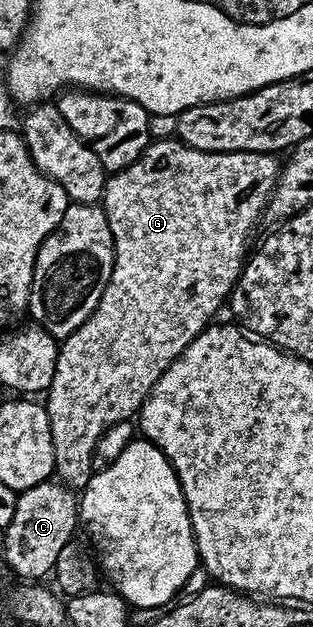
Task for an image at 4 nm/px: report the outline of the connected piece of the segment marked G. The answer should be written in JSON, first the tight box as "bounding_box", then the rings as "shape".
{"bounding_box":[45,136,281,492],"shape":[[[168,136],[158,140],[153,140],[145,148],[145,152],[141,152],[141,156],[137,160],[133,160],[133,164],[129,164],[129,168],[124,170],[114,171],[108,177],[107,188],[103,191],[103,196],[101,199],[101,205],[104,212],[107,214],[107,219],[109,220],[109,228],[113,232],[113,240],[115,241],[115,263],[113,264],[113,272],[109,276],[109,284],[105,284],[105,292],[101,292],[101,300],[97,304],[97,308],[85,320],[85,324],[81,324],[81,328],[77,328],[69,335],[69,337],[62,339],[61,345],[58,347],[58,354],[56,356],[56,371],[53,372],[52,384],[45,391],[45,405],[47,407],[47,415],[49,416],[49,432],[53,436],[53,460],[55,461],[55,472],[54,477],[58,481],[62,482],[68,490],[74,490],[76,492],[83,491],[84,488],[89,484],[93,473],[93,467],[91,461],[95,455],[95,445],[97,440],[101,440],[101,436],[105,433],[110,426],[114,426],[116,422],[125,422],[134,419],[138,415],[139,410],[142,408],[143,402],[146,401],[148,396],[150,396],[151,389],[154,385],[161,379],[162,374],[167,368],[179,356],[185,352],[185,348],[191,341],[199,335],[203,330],[207,329],[209,323],[212,321],[211,318],[219,310],[219,305],[226,303],[228,301],[229,295],[235,288],[236,282],[239,280],[239,274],[243,270],[245,265],[245,259],[248,257],[249,249],[247,250],[247,237],[251,234],[251,229],[255,226],[255,221],[258,223],[263,217],[263,210],[267,206],[267,201],[271,199],[271,193],[275,191],[275,185],[279,179],[279,172],[281,169],[281,162],[275,154],[262,154],[261,152],[249,152],[248,150],[234,150],[233,152],[205,152],[204,150],[198,150],[192,146],[186,146],[185,143],[180,142],[178,137]]]}

